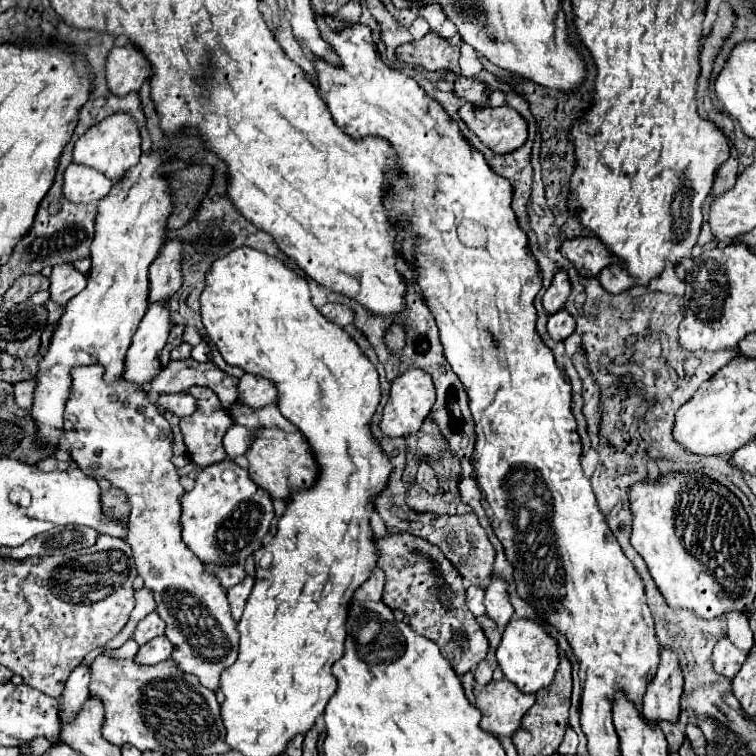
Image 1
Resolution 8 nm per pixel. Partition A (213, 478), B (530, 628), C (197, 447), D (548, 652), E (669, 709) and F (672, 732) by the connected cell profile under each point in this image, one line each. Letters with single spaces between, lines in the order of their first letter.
A
B D
C
E
F

